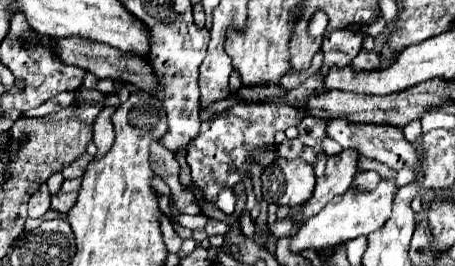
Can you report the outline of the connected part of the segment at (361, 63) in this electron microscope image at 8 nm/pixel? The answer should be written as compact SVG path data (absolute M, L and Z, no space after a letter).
M362 49L362 51L354 57L352 67L356 67L358 71L360 71L360 69L366 69L366 71L370 71L370 69L378 69L378 67L380 67L380 57L378 57L374 51L366 51L366 49Z

